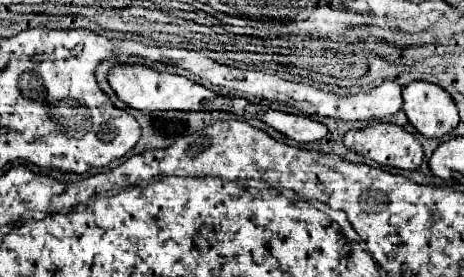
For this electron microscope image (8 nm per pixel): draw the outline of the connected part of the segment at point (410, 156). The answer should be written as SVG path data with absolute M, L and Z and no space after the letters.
M377 122L363 130L351 130L345 134L345 146L389 168L417 170L423 160L421 144L397 124Z

